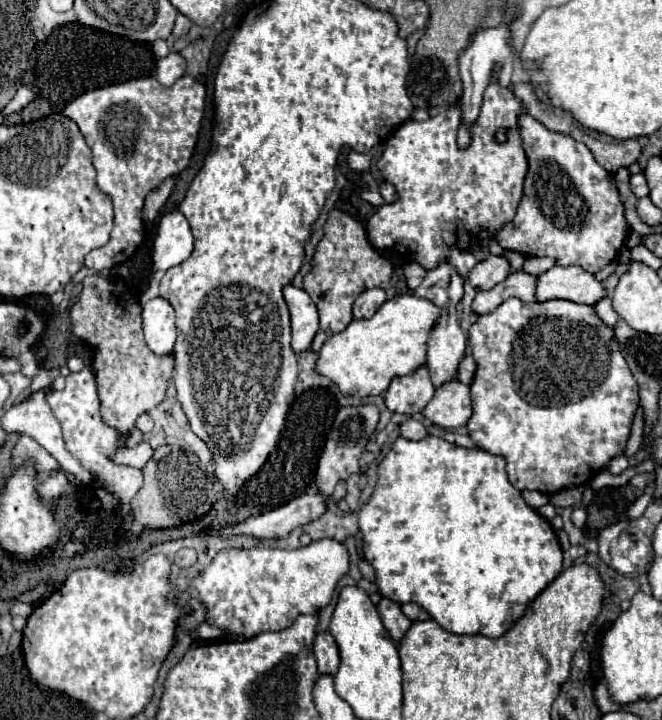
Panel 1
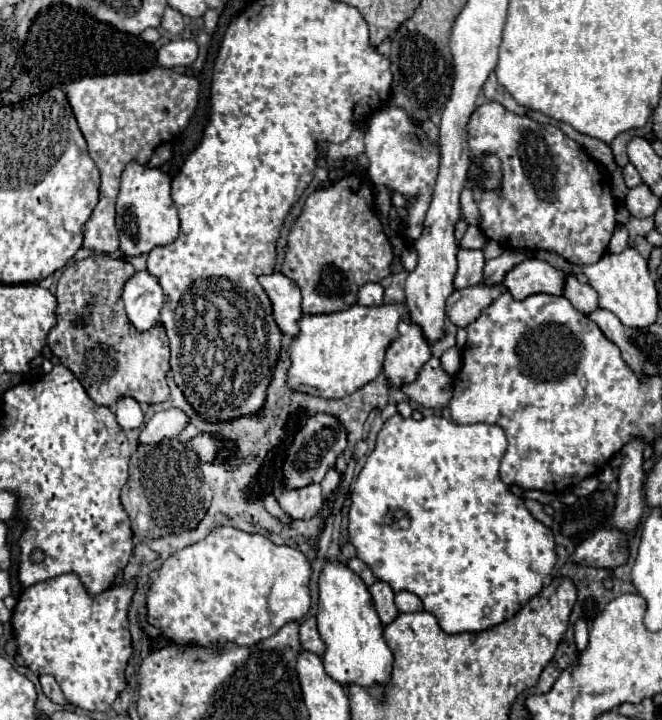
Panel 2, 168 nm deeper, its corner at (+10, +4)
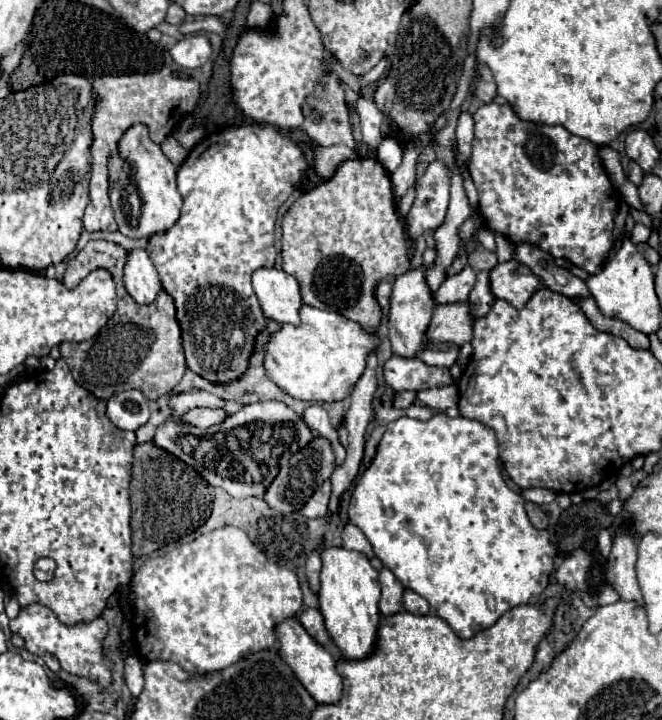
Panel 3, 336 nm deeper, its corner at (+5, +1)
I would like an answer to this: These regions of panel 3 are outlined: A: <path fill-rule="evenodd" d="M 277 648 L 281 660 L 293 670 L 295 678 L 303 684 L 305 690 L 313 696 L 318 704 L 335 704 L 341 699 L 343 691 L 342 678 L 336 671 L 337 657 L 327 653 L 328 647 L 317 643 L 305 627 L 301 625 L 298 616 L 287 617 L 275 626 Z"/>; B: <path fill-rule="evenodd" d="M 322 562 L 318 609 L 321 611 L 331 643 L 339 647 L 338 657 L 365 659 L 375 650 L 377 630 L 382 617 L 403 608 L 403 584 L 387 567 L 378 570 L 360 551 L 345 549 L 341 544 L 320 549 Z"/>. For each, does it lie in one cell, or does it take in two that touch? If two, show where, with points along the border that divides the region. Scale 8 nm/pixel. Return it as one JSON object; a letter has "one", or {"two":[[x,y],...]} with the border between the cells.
{"A":"one","B":{"two":[[378,570],[377,580],[380,594],[377,608],[382,616]]}}

